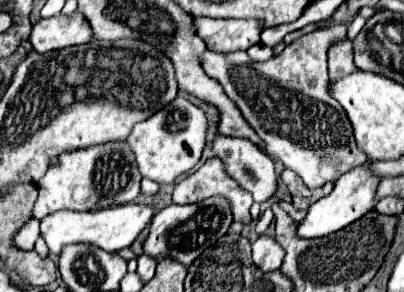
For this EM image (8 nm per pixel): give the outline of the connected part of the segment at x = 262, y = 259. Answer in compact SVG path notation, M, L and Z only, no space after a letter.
M263 234L253 242L253 262L263 272L279 270L283 262L283 254L285 254L283 248L271 236Z

